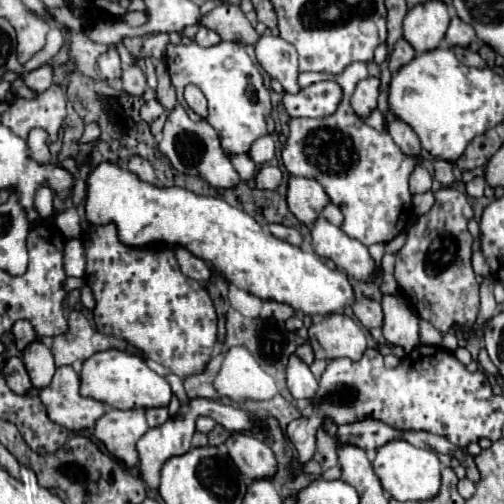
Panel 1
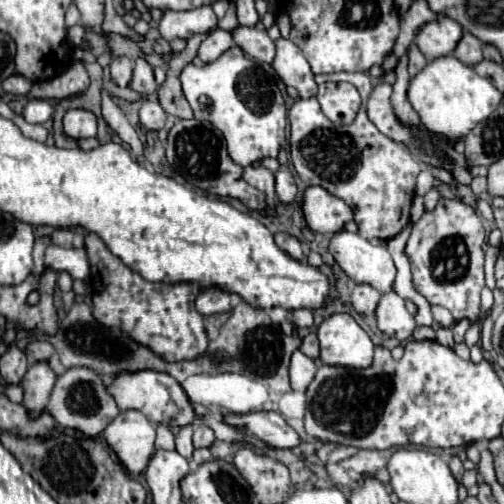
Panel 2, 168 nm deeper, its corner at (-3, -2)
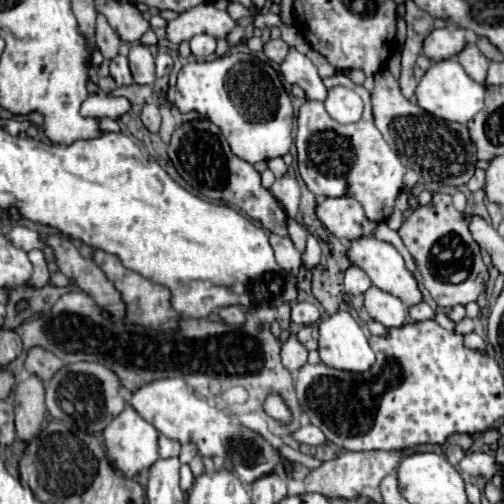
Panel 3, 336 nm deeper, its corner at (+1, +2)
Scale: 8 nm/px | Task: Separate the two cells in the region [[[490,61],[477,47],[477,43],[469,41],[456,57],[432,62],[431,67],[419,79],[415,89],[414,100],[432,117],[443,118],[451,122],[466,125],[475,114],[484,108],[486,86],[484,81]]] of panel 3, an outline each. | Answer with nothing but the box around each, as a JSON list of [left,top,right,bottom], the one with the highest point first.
[[456,41,490,83],[414,57,486,125]]

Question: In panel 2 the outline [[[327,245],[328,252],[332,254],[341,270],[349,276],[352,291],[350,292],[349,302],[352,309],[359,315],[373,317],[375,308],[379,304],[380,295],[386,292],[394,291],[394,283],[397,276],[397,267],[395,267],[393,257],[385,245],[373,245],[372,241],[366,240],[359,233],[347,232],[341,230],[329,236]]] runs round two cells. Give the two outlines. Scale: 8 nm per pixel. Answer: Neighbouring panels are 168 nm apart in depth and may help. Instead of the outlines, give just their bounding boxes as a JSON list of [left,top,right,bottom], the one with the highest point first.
[[327,229,397,295],[349,284,380,317]]

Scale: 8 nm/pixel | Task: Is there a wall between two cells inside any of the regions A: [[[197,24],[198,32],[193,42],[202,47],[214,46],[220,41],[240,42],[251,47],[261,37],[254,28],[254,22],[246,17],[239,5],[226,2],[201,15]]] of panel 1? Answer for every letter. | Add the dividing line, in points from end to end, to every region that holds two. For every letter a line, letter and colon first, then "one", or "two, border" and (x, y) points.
A: two, border (200, 20), (211, 29), (221, 40)

